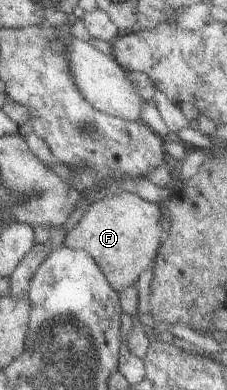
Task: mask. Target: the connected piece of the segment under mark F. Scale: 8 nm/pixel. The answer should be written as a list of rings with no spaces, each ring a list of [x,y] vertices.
[[[122,189],[121,193],[107,193],[103,199],[94,200],[83,213],[83,217],[79,219],[79,223],[71,231],[66,232],[64,245],[69,249],[86,251],[95,260],[111,287],[120,293],[123,289],[135,285],[141,272],[154,265],[159,243],[161,243],[160,239],[164,234],[161,223],[161,205]]]

